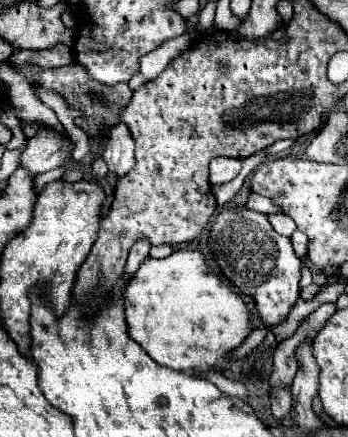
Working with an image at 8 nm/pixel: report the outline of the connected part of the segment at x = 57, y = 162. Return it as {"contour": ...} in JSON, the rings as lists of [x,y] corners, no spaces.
{"contour":[[[40,129],[36,137],[28,139],[18,165],[32,175],[52,171],[64,165],[72,155],[72,143],[68,137],[62,137],[50,129]]]}

